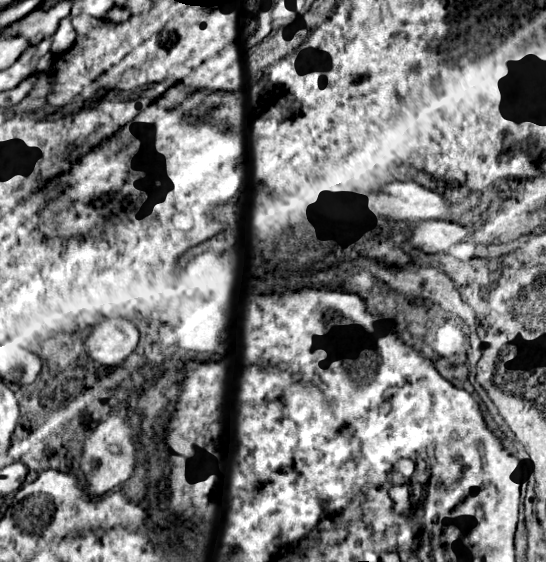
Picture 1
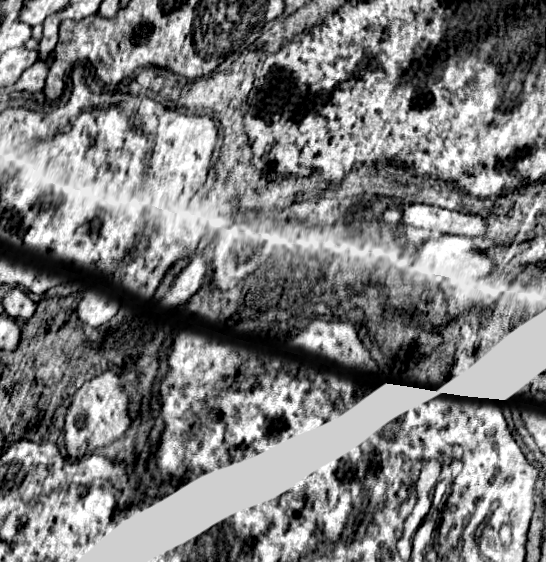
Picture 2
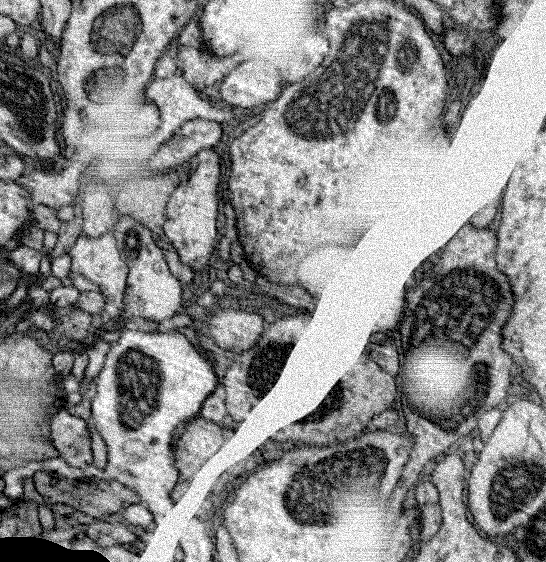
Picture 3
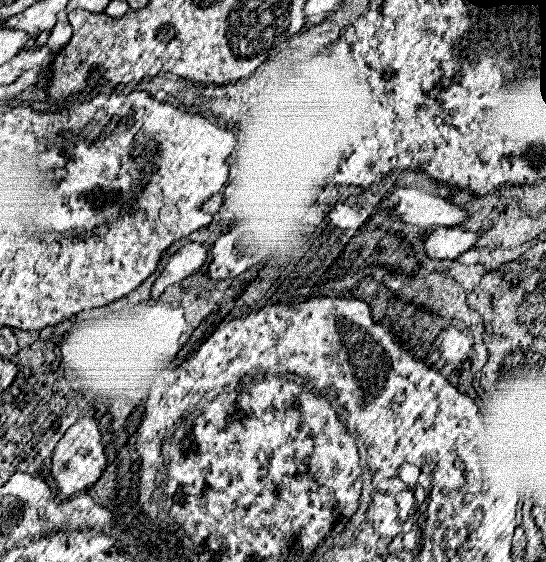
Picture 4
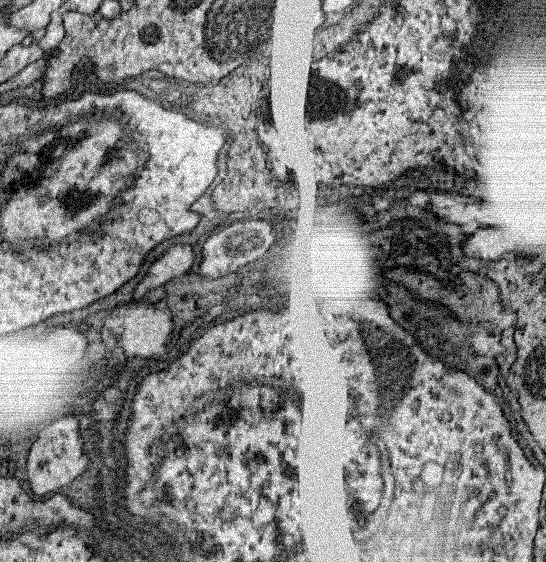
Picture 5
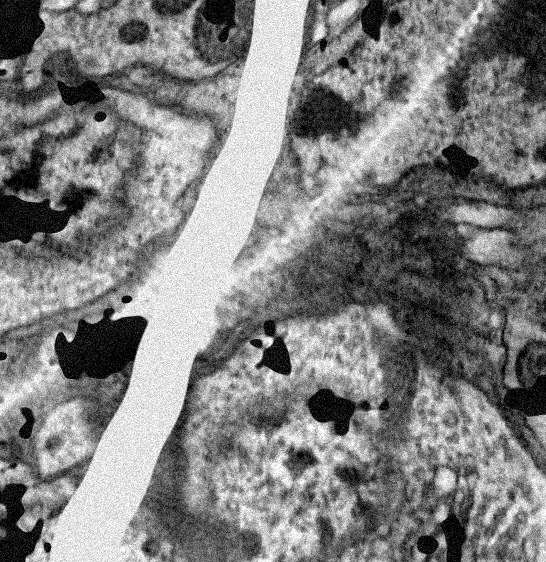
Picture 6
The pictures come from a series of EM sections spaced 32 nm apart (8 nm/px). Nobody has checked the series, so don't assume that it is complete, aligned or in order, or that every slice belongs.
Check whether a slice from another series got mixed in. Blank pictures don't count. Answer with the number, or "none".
3

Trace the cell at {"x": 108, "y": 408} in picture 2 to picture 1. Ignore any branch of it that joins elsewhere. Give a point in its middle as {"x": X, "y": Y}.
{"x": 107, "y": 458}

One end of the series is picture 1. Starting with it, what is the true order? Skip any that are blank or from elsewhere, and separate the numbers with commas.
1, 4, 5, 6, 2

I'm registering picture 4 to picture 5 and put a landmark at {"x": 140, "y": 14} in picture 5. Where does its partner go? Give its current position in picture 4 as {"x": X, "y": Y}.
{"x": 155, "y": 13}

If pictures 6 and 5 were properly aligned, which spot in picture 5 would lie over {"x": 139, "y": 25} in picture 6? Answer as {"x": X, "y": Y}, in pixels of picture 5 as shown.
{"x": 154, "y": 27}

